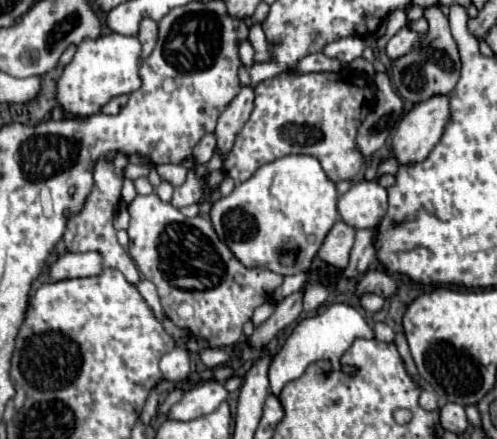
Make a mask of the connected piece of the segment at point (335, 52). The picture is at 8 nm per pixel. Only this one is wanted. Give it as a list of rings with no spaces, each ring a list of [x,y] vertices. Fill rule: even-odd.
[[[343,37],[343,39],[337,39],[329,45],[325,45],[323,53],[331,59],[339,59],[343,63],[351,63],[353,59],[361,57],[363,49],[367,47],[367,41],[361,39],[361,37]]]

